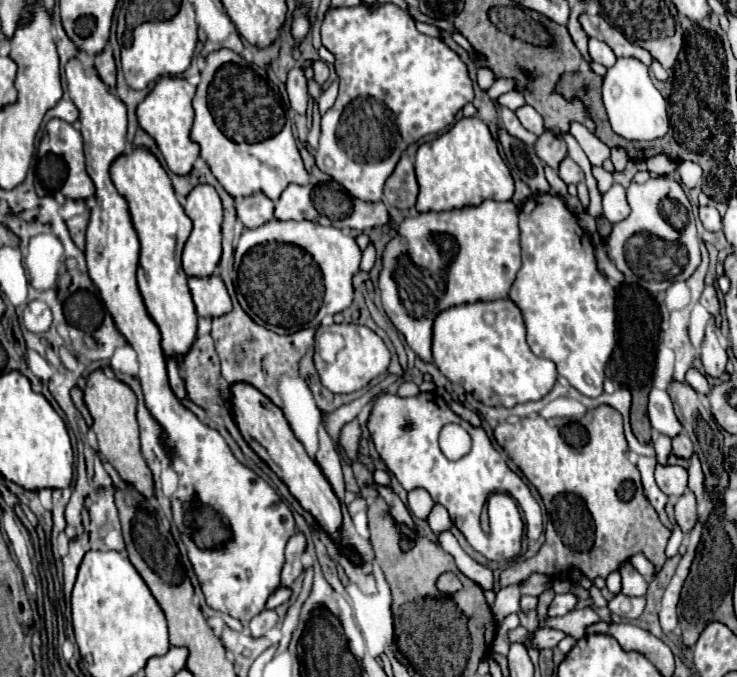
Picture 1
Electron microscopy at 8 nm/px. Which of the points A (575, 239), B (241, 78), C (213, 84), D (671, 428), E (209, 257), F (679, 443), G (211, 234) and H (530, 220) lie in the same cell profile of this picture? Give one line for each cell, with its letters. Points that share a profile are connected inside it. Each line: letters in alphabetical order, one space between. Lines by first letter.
A H
B C
D
E G
F

